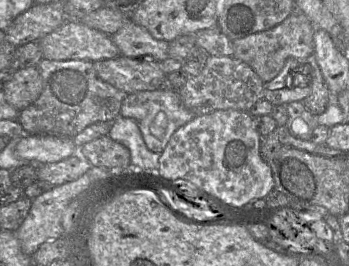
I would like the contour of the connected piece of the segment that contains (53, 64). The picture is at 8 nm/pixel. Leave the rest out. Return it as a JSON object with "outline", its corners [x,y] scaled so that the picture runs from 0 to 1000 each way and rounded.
{"outline":[[[120,222],[106,248],[123,297],[123,338],[100,383],[54,421],[49,447],[72,504],[212,519],[249,474],[321,459],[344,432],[347,391],[364,353],[292,305],[266,233]]]}

